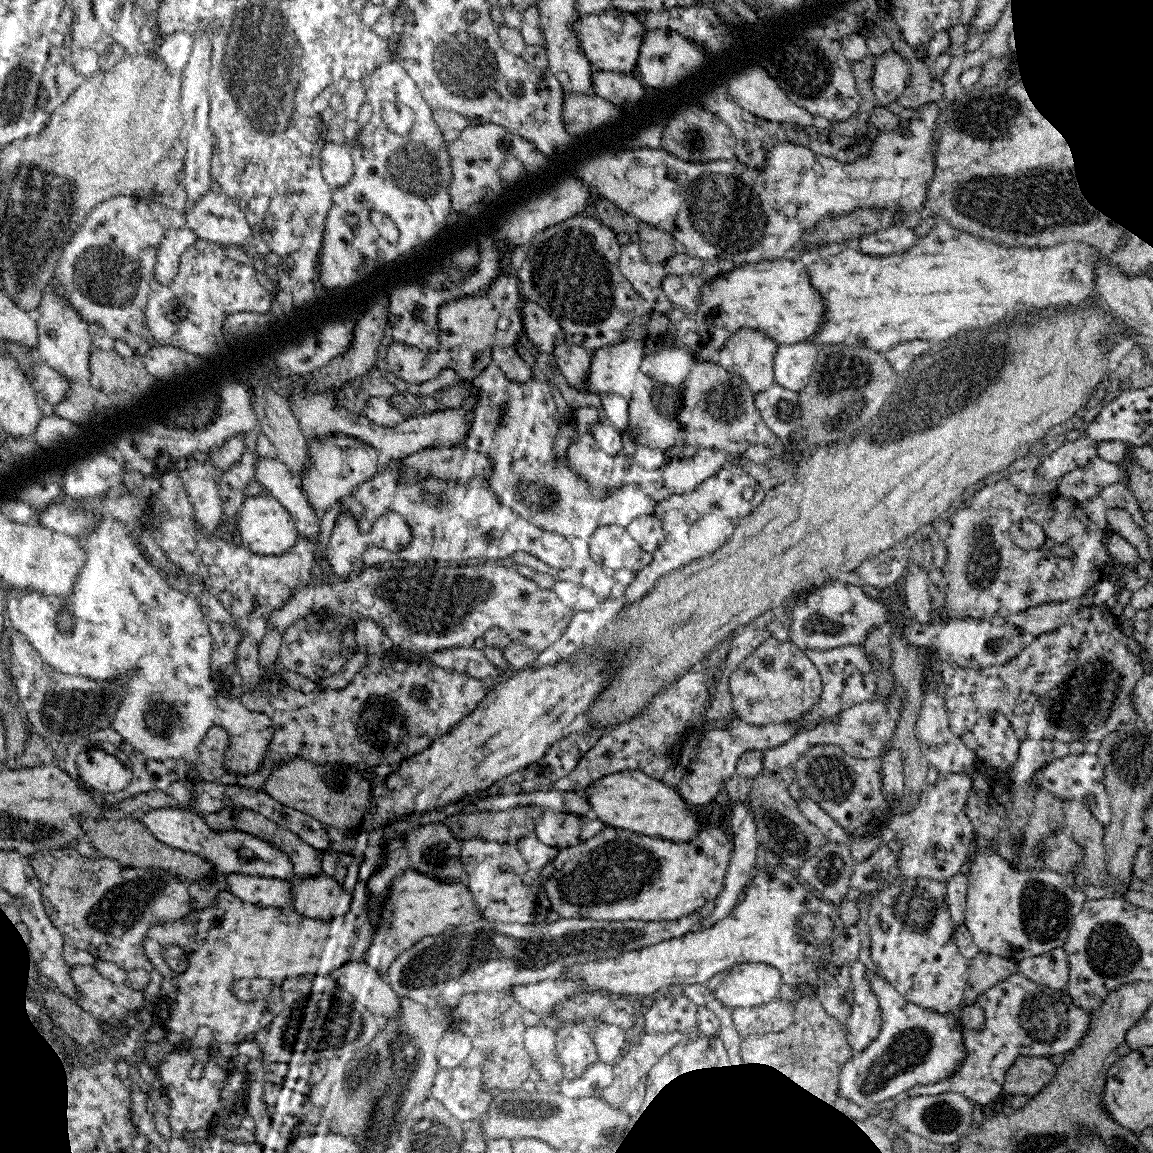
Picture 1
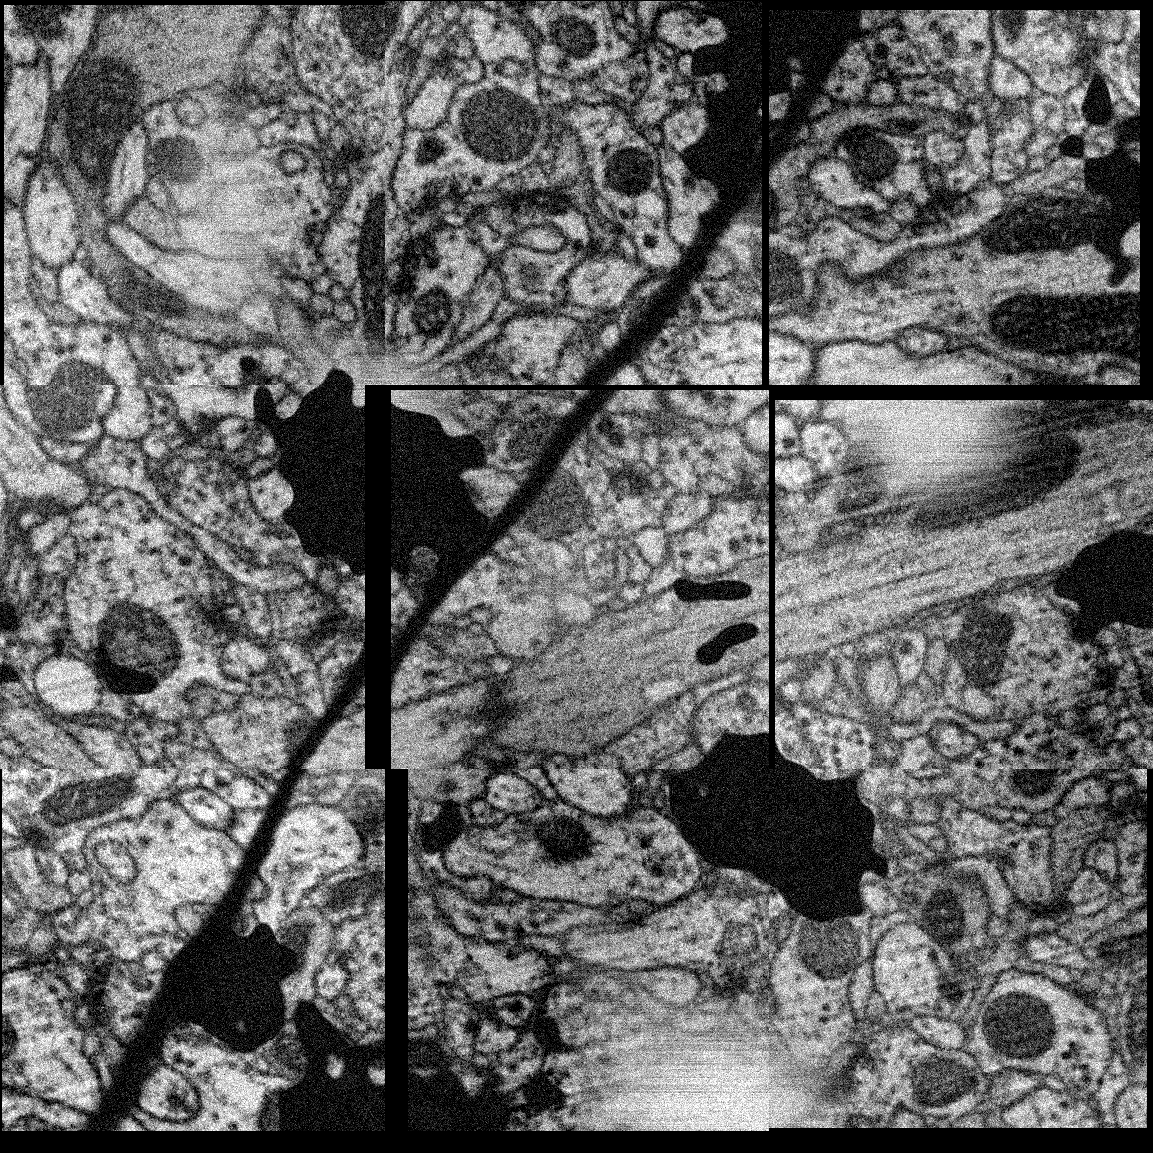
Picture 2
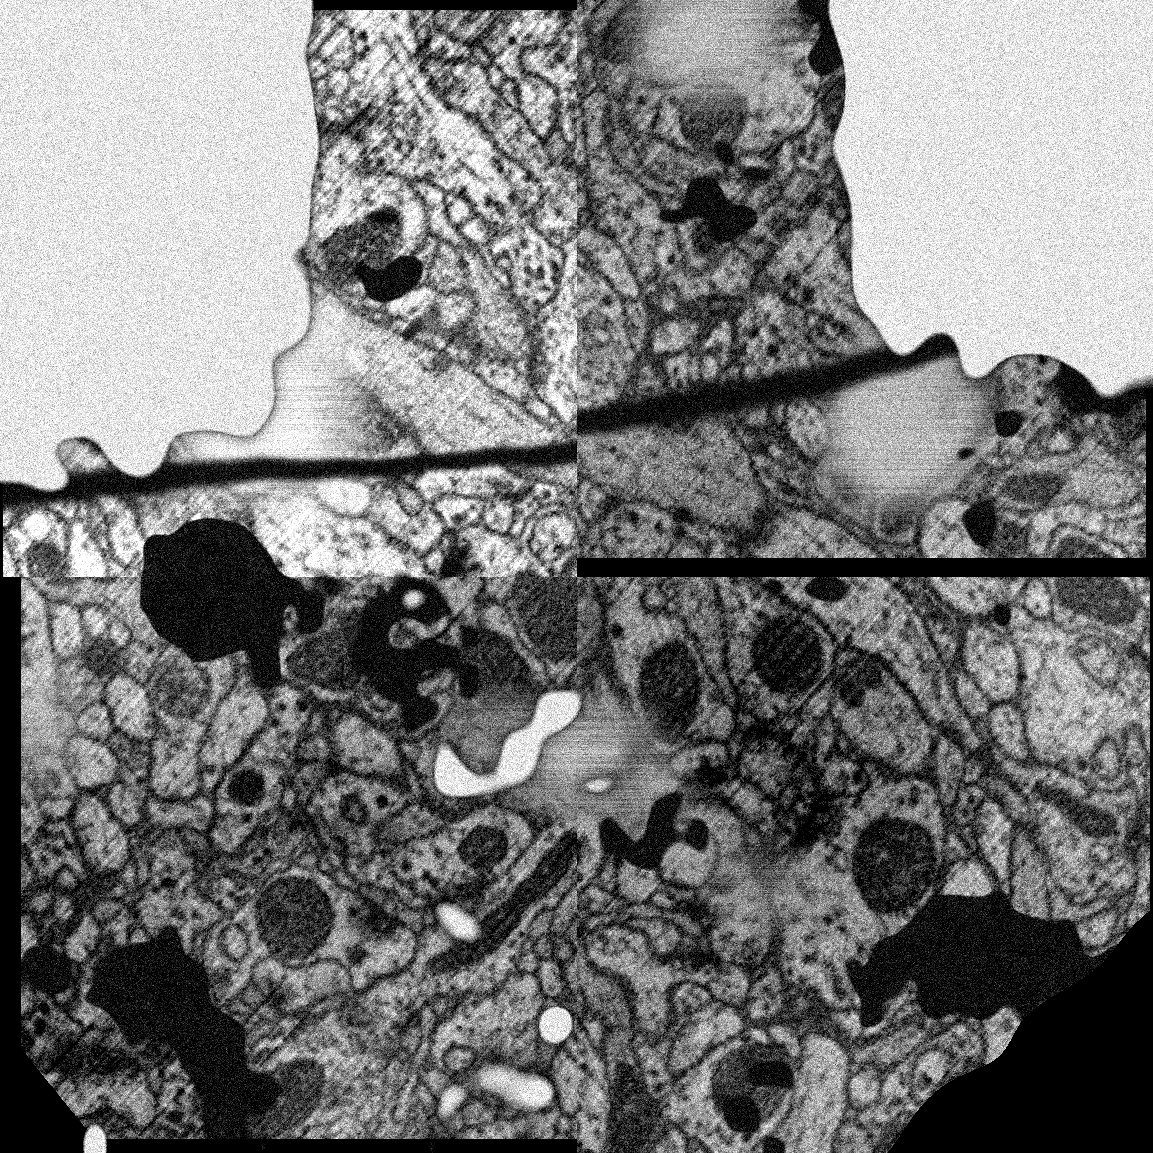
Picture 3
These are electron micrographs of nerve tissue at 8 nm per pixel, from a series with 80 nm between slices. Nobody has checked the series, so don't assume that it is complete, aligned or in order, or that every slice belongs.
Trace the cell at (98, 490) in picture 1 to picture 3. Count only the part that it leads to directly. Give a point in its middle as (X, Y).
(716, 1021)

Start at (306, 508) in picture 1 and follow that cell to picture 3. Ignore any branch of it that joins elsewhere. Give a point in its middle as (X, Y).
(638, 880)

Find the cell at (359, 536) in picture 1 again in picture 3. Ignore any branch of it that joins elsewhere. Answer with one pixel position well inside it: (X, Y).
(689, 764)

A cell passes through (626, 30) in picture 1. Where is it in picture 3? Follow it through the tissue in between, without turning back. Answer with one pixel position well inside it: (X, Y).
(104, 843)

